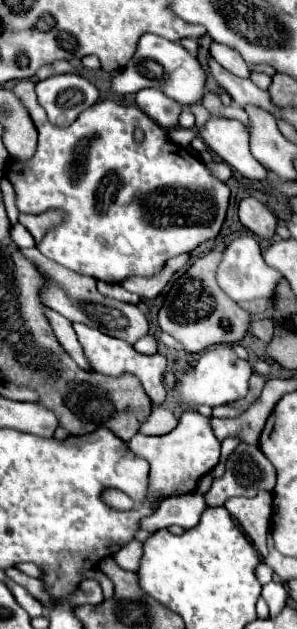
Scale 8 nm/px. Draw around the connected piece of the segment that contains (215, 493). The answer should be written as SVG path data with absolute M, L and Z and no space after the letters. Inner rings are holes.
M241 443L225 463L223 477L205 493L207 505L223 505L231 497L255 497L257 491L273 491L275 469L255 445Z

